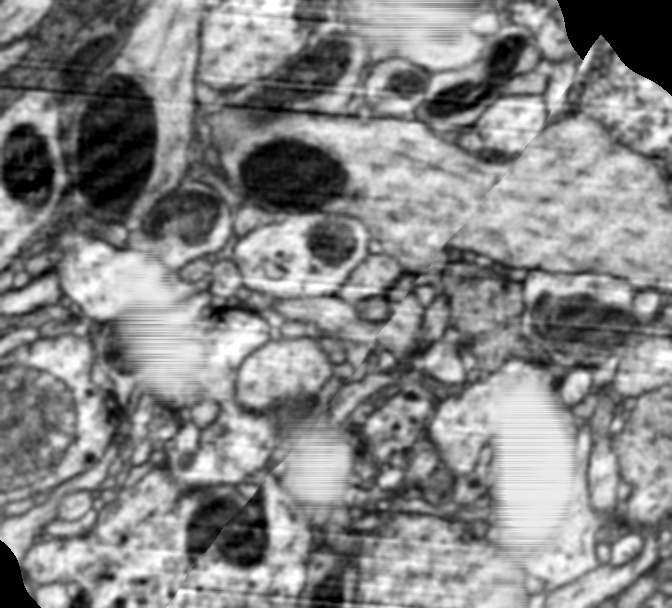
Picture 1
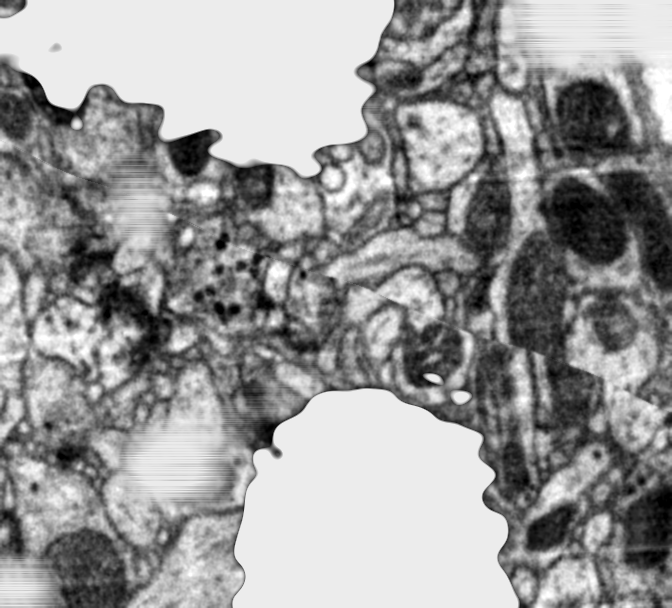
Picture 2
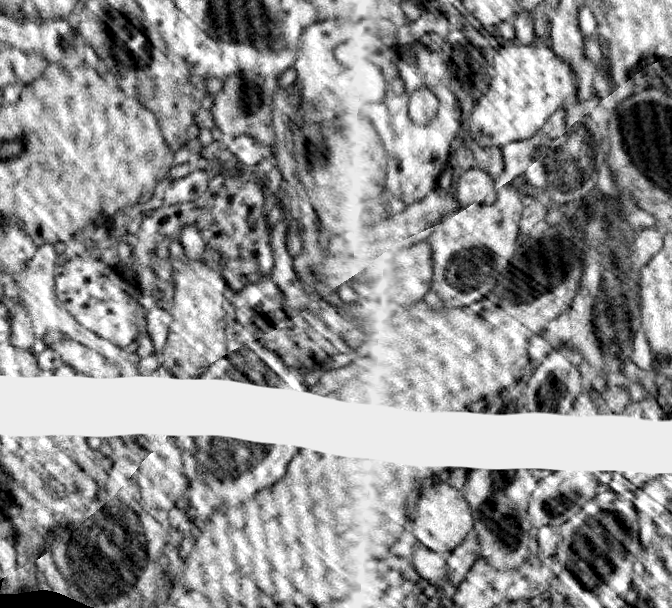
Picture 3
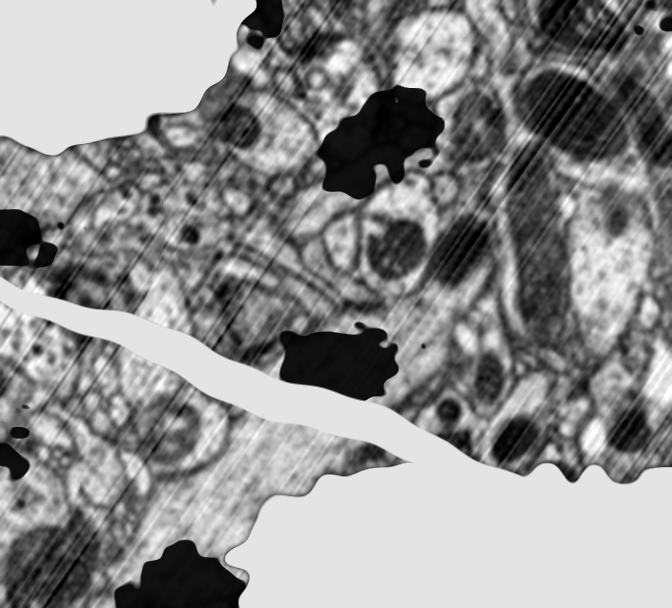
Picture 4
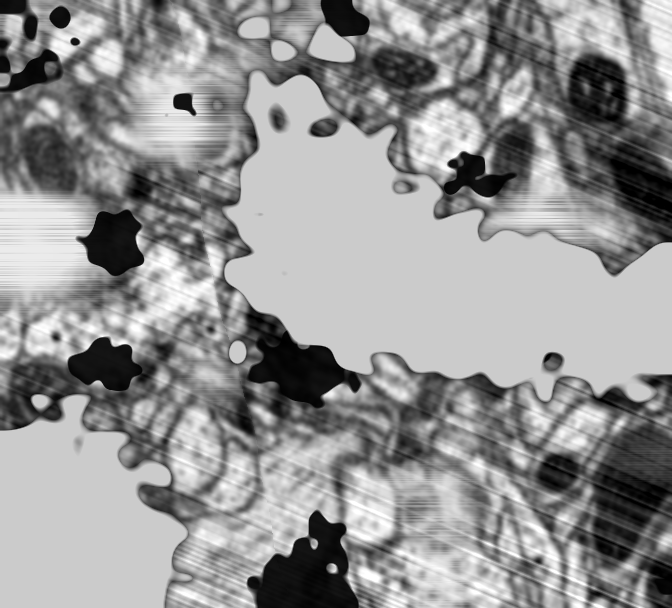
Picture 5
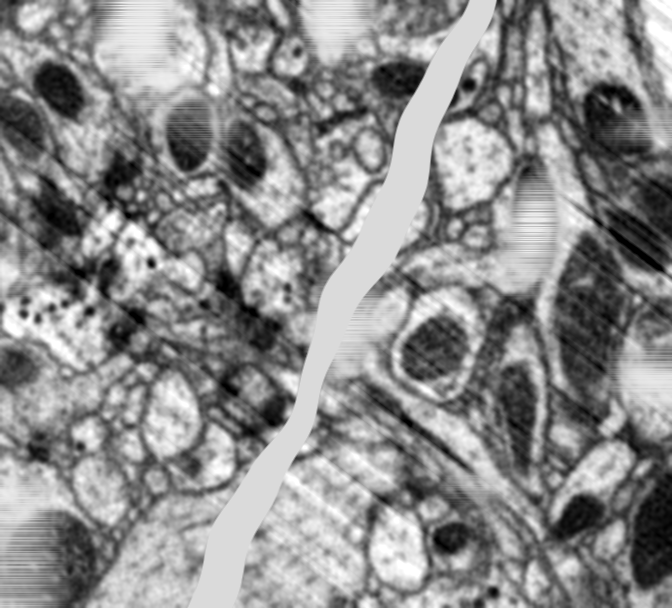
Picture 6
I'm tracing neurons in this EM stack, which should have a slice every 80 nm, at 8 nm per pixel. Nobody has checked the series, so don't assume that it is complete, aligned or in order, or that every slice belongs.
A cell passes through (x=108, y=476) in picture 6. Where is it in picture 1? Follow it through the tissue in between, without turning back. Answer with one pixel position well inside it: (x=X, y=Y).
(x=648, y=366)

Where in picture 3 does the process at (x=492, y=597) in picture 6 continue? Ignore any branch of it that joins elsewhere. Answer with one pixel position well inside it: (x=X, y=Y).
(x=484, y=588)

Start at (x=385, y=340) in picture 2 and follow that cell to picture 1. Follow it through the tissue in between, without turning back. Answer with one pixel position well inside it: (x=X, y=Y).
(x=375, y=275)

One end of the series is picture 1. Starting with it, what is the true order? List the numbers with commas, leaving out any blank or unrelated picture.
1, 3, 4, 2, 6, 5

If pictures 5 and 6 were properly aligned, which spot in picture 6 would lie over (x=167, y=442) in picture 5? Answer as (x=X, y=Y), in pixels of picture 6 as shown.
(x=149, y=420)

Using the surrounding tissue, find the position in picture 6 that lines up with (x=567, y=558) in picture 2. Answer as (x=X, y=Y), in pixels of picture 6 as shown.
(x=579, y=563)

